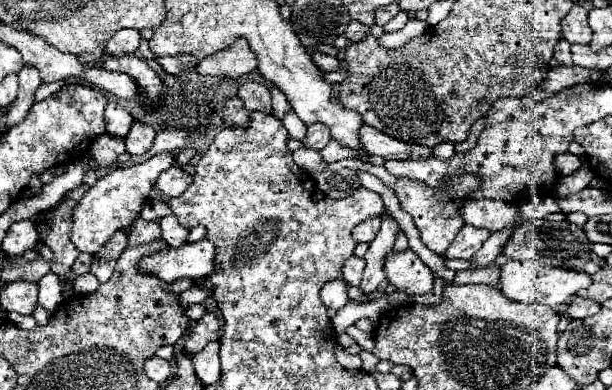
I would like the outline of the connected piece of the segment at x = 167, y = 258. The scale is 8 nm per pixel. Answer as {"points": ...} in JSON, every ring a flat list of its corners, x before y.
{"points":[[209,240,189,242,181,248,167,248,153,256,141,260,141,270,155,274,165,282,175,282,181,278,201,280,215,270,217,248]]}

